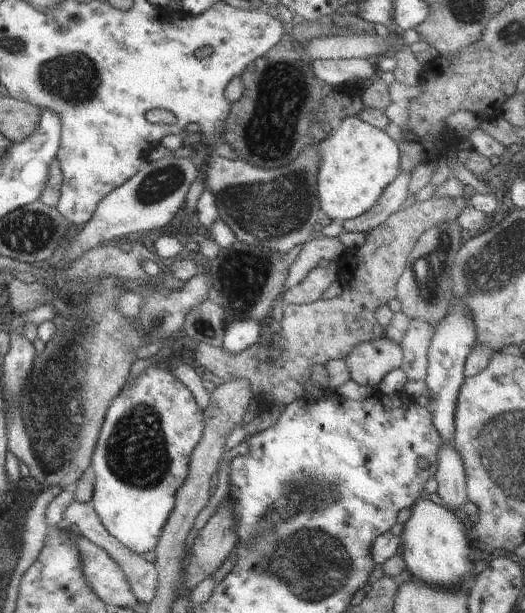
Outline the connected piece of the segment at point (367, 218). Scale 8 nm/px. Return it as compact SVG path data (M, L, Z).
M399 173L387 186L374 205L363 214L342 222L344 233L367 233L370 229L383 224L389 216L400 210L407 198L411 173Z

